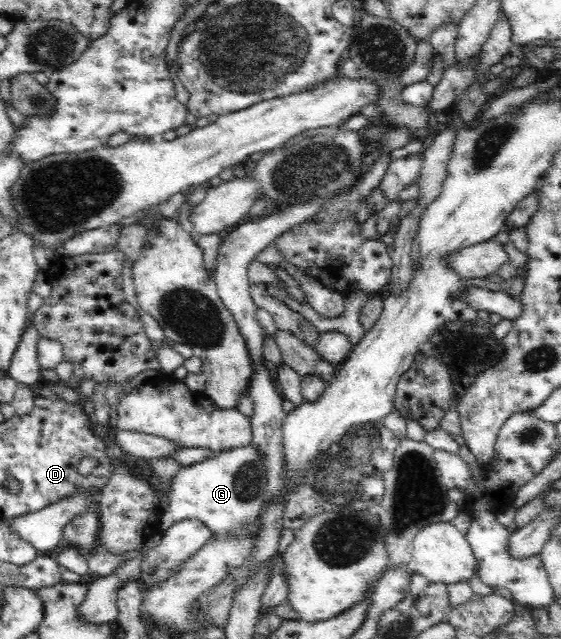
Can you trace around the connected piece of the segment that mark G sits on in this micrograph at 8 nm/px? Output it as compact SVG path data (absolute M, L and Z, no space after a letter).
M252 442L229 450L219 450L202 461L180 466L177 473L168 480L170 502L160 515L158 529L167 531L173 522L189 518L200 520L212 533L241 525L242 519L251 522L263 506L267 490L266 476L262 450Z

